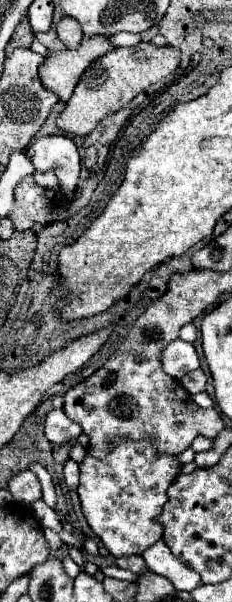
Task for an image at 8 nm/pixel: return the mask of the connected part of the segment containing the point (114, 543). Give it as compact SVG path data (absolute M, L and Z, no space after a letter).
M122 441L120 445L114 447L112 455L106 455L106 459L94 459L86 453L86 459L80 463L80 487L78 487L82 513L92 531L102 539L104 547L114 557L142 555L146 549L144 541L158 541L162 537L162 525L156 523L156 515L160 515L168 499L166 489L176 479L180 467L182 465L176 461L176 457L158 457L150 441Z

